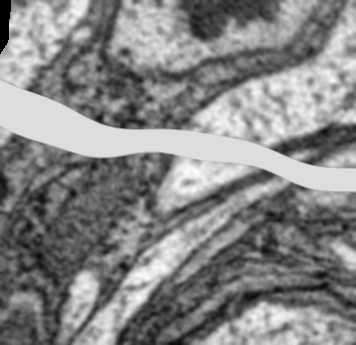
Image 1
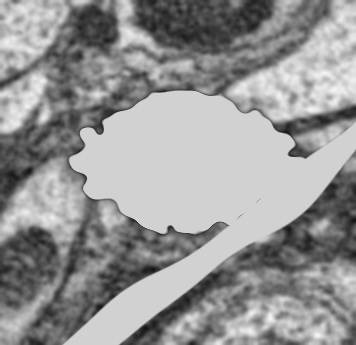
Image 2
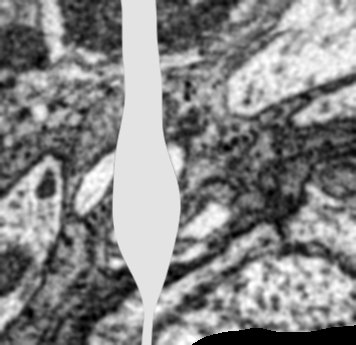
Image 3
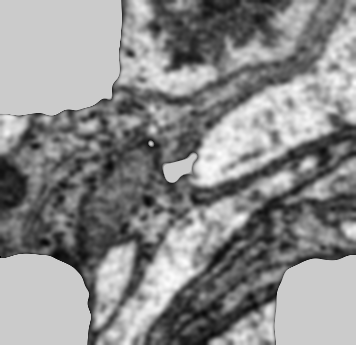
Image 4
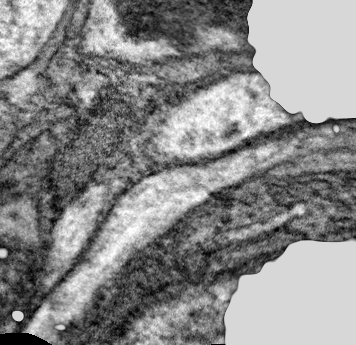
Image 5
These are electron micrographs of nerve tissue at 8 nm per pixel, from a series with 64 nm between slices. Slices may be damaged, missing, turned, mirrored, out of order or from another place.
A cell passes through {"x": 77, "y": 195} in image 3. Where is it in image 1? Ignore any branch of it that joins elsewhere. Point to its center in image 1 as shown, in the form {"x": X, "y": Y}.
{"x": 81, "y": 300}

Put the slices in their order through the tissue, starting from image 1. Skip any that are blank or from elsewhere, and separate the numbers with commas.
1, 4, 5, 2, 3

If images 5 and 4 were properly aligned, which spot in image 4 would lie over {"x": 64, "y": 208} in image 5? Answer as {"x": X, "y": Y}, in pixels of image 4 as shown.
{"x": 110, "y": 243}

